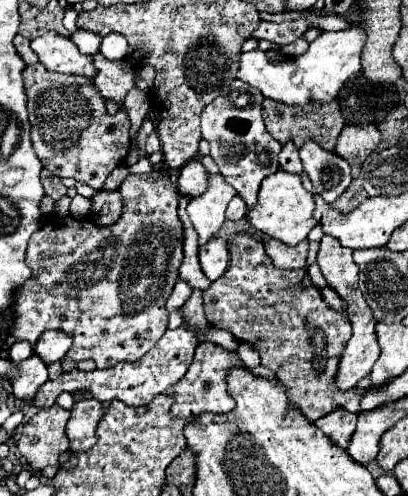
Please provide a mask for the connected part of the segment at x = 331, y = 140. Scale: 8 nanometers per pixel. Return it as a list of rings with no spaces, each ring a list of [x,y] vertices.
[[[263,99],[263,121],[265,121],[267,131],[279,143],[293,141],[297,147],[301,147],[301,143],[305,139],[313,139],[327,151],[333,151],[337,135],[341,133],[343,125],[345,125],[345,119],[343,119],[343,115],[339,111],[337,99],[333,99],[331,103],[307,103],[305,107],[285,105],[285,103],[277,103],[273,99]]]

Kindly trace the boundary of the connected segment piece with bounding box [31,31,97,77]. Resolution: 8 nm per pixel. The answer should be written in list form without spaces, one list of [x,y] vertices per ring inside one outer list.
[[[55,31],[39,35],[35,41],[31,41],[31,49],[39,55],[39,61],[49,71],[73,73],[85,77],[97,75],[97,69],[93,67],[93,57],[81,55],[77,45],[69,37],[63,37]]]

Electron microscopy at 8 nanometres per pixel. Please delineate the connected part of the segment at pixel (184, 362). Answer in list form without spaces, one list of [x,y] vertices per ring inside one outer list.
[[[177,327],[173,331],[167,329],[165,335],[159,339],[159,343],[149,353],[145,353],[139,361],[135,361],[135,363],[117,363],[111,369],[101,369],[101,371],[95,369],[95,371],[88,373],[73,369],[70,371],[70,374],[65,372],[65,378],[47,381],[37,391],[35,405],[37,407],[51,407],[55,403],[57,395],[63,393],[65,389],[67,391],[79,391],[79,389],[91,391],[97,401],[121,399],[125,405],[133,405],[133,407],[147,405],[155,395],[165,393],[169,385],[177,383],[185,375],[185,371],[189,369],[189,365],[193,361],[195,347],[197,347],[197,335],[189,327]]]

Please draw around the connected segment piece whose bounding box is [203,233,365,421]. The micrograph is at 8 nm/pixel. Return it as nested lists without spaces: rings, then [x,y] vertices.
[[[235,235],[229,243],[229,269],[221,279],[213,281],[209,289],[203,291],[203,303],[205,303],[205,315],[207,321],[217,327],[233,333],[239,341],[249,341],[259,347],[261,353],[261,365],[275,371],[277,379],[287,387],[287,395],[291,405],[301,407],[303,415],[309,421],[317,421],[319,417],[335,411],[335,409],[347,409],[347,411],[361,411],[361,395],[365,395],[365,389],[349,389],[341,391],[335,383],[337,367],[341,351],[345,349],[345,343],[351,337],[351,325],[349,321],[335,309],[327,307],[321,297],[321,289],[317,289],[307,273],[307,269],[297,271],[281,271],[273,267],[273,261],[269,255],[265,255],[265,245],[251,235]]]

